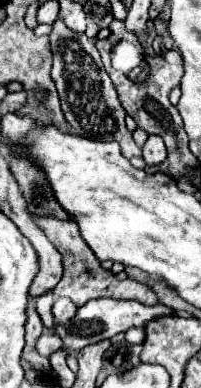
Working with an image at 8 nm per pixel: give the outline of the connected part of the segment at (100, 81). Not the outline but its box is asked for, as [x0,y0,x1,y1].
[50,20,145,168]

